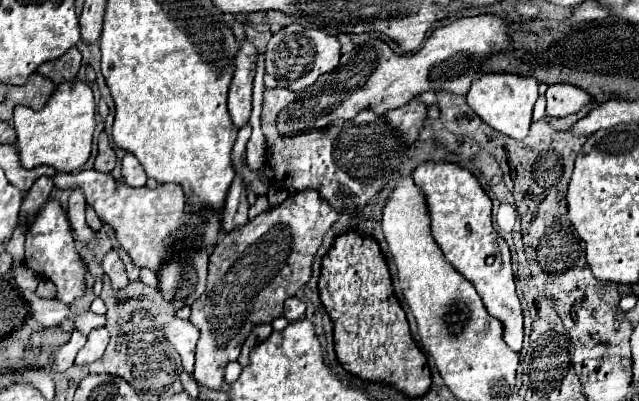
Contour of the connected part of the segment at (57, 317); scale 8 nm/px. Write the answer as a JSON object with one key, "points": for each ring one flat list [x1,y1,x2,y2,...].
{"points":[[24,291,24,299,30,307,30,315,42,325,42,327,56,327,60,325,66,317,70,317,70,307,64,305,58,299,42,299,36,293]]}

